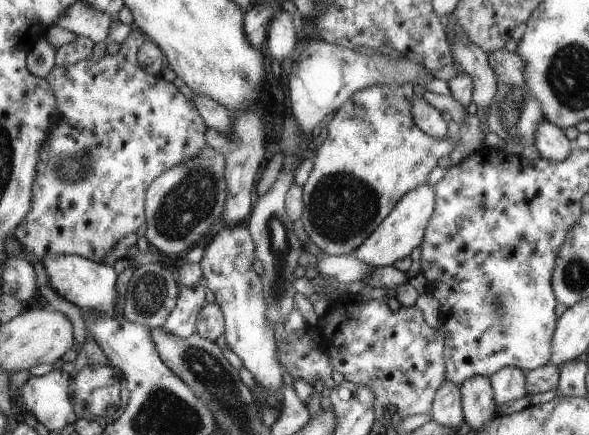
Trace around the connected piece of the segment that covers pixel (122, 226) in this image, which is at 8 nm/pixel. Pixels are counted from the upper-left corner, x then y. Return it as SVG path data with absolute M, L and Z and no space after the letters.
M133 27L132 33L125 37L121 44L119 53L115 55L106 54L103 59L93 61L83 59L78 63L67 66L55 66L45 79L52 87L52 91L58 100L58 113L56 114L56 121L52 126L53 139L49 139L49 147L45 147L45 159L41 159L41 179L36 179L34 182L34 199L32 207L28 212L25 223L18 226L16 237L22 248L27 254L35 255L40 258L53 258L61 255L79 255L80 257L89 259L96 263L105 263L104 258L111 252L111 249L129 233L137 233L137 229L145 224L145 207L147 203L148 188L152 186L157 178L160 178L165 171L171 167L177 166L179 163L184 162L185 159L193 158L200 154L207 144L206 139L203 139L205 133L204 119L200 115L197 107L193 111L193 103L179 91L177 97L177 87L173 83L163 83L159 77L151 77L139 65L139 50L145 44L145 35L138 27Z

